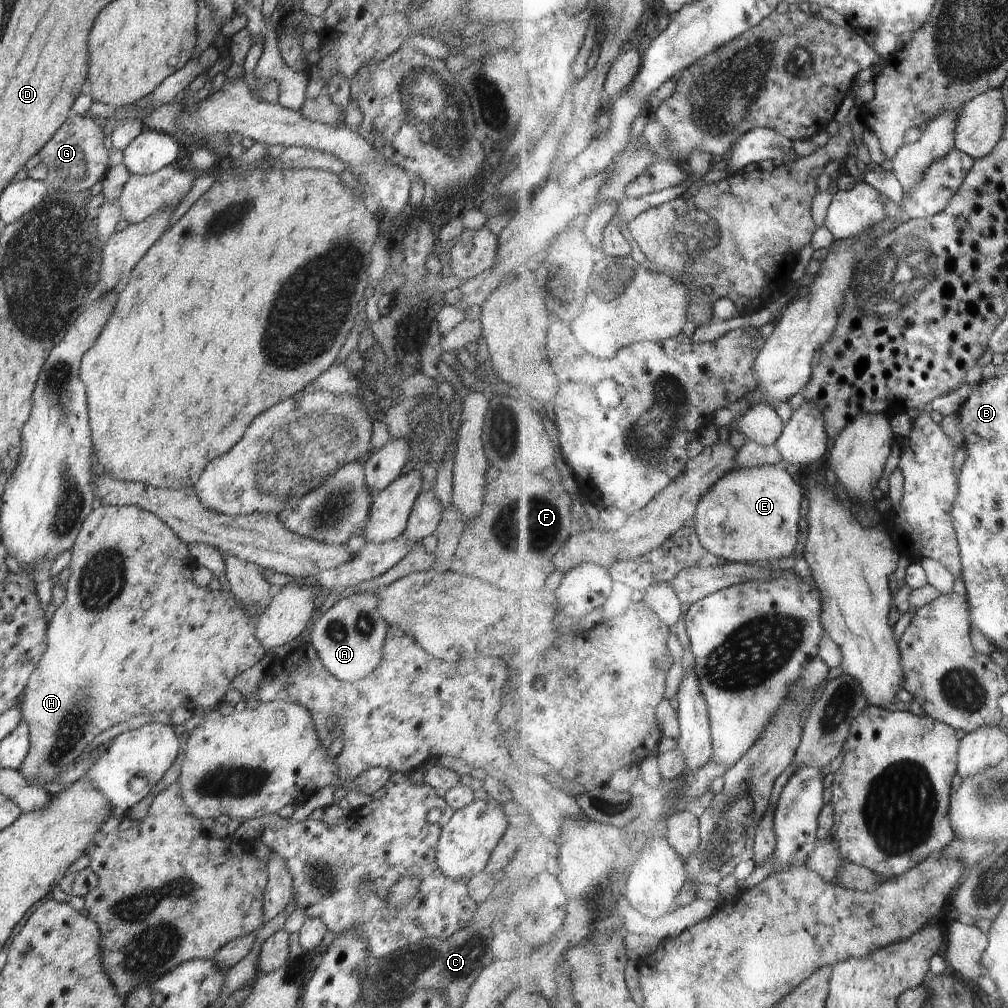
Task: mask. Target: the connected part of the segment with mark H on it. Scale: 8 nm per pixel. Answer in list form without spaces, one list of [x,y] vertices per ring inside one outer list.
[[[102,505],[92,509],[92,512],[84,519],[74,546],[72,546],[72,558],[68,565],[70,577],[66,586],[66,598],[58,606],[47,626],[46,644],[48,648],[39,658],[36,670],[32,672],[24,689],[22,701],[19,703],[22,720],[28,724],[30,731],[30,748],[19,768],[27,783],[42,787],[46,782],[58,780],[60,772],[66,766],[74,764],[76,758],[84,752],[84,748],[87,748],[98,734],[120,722],[134,718],[134,716],[153,715],[164,710],[172,713],[173,710],[182,706],[194,710],[218,709],[220,700],[229,690],[228,686],[232,680],[264,658],[266,651],[256,640],[256,624],[258,624],[259,617],[250,616],[248,610],[244,610],[244,606],[240,602],[236,602],[230,589],[211,590],[208,586],[198,586],[192,576],[192,564],[190,564],[192,551],[192,548],[172,532],[167,523],[136,505]]]

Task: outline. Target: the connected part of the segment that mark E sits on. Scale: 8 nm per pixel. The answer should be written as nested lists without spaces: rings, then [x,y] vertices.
[[[785,464],[736,467],[698,504],[696,527],[702,544],[728,562],[774,562],[795,556],[802,504],[807,498],[802,487],[795,470]]]

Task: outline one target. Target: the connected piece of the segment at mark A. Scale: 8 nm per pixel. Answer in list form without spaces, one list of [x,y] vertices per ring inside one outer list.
[[[376,591],[358,592],[336,602],[318,618],[308,634],[324,668],[344,682],[358,682],[374,672],[382,660],[382,646],[388,624],[379,612],[380,598]]]

